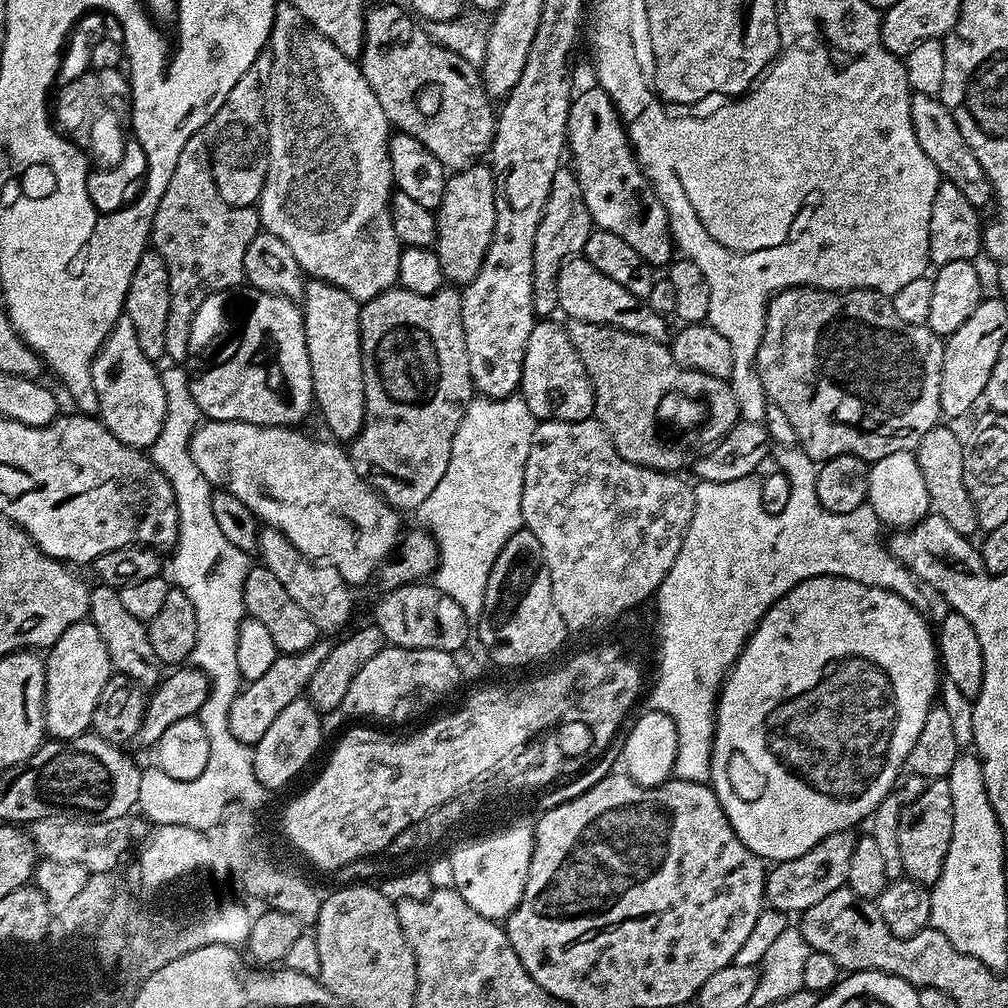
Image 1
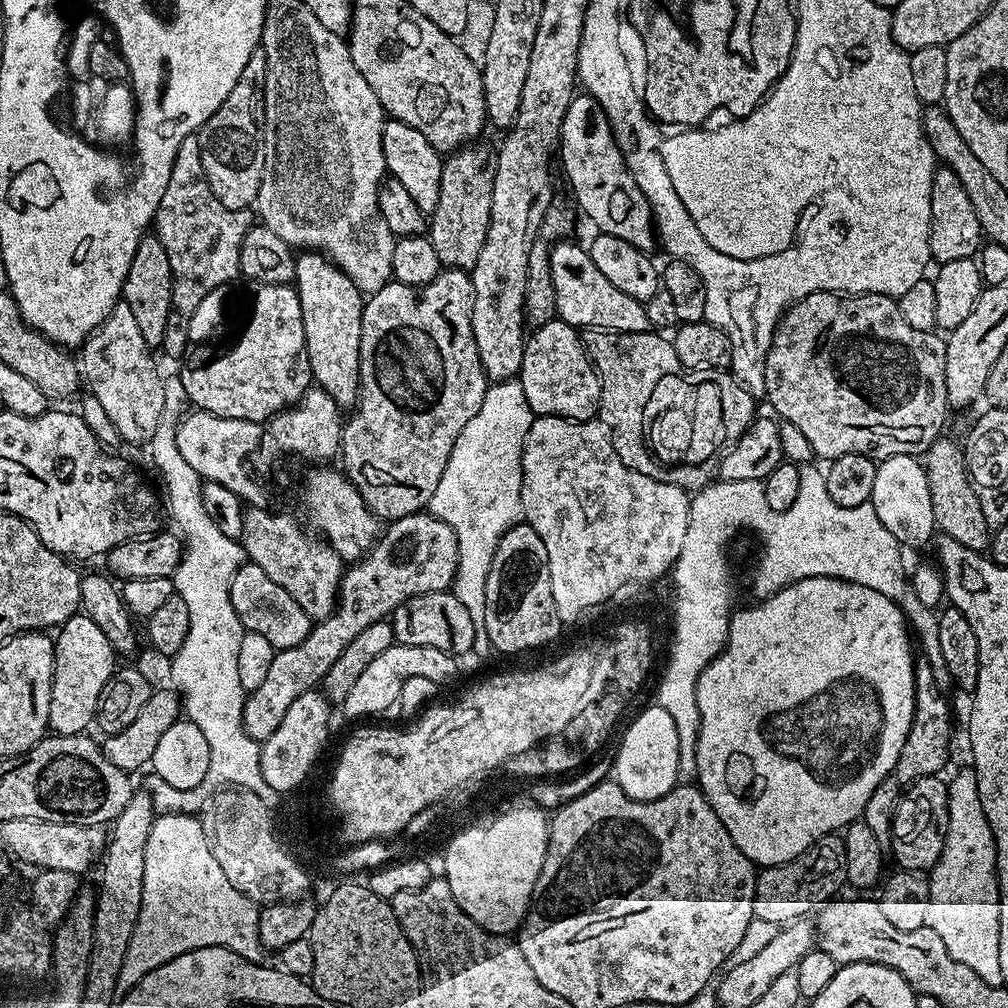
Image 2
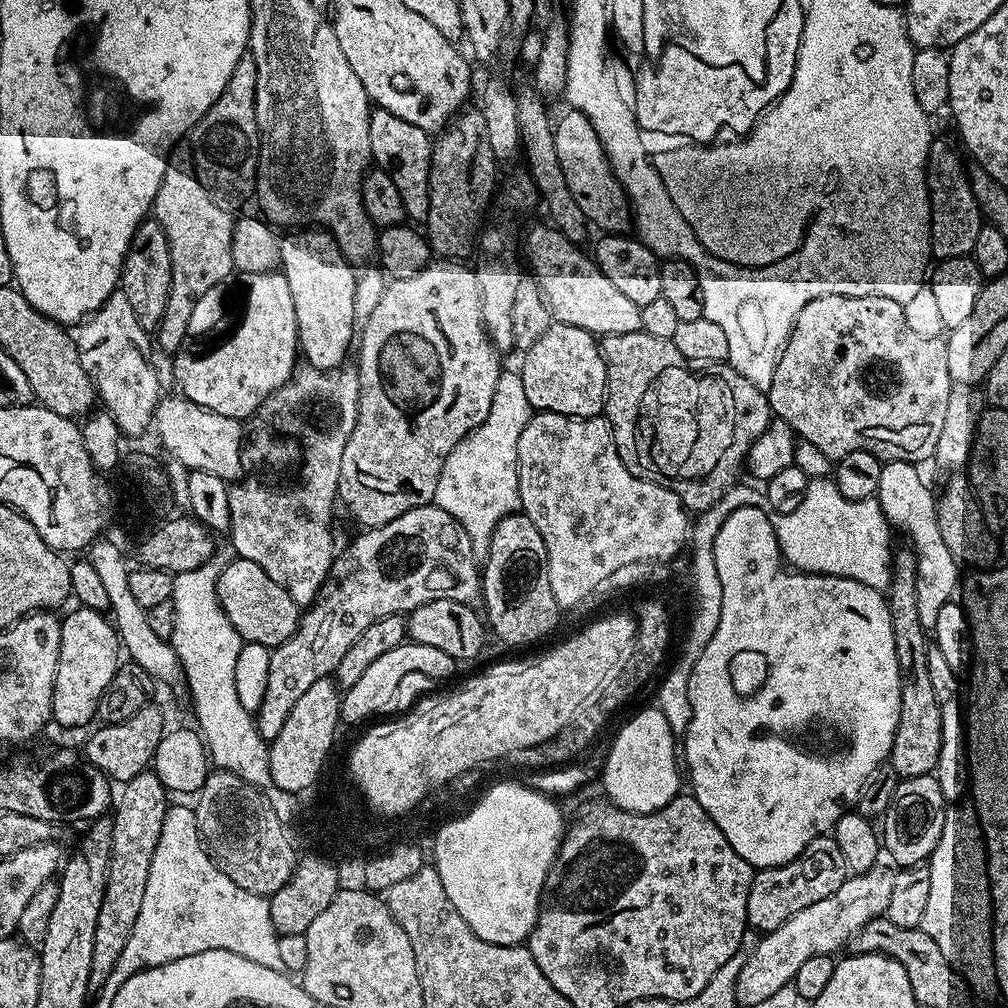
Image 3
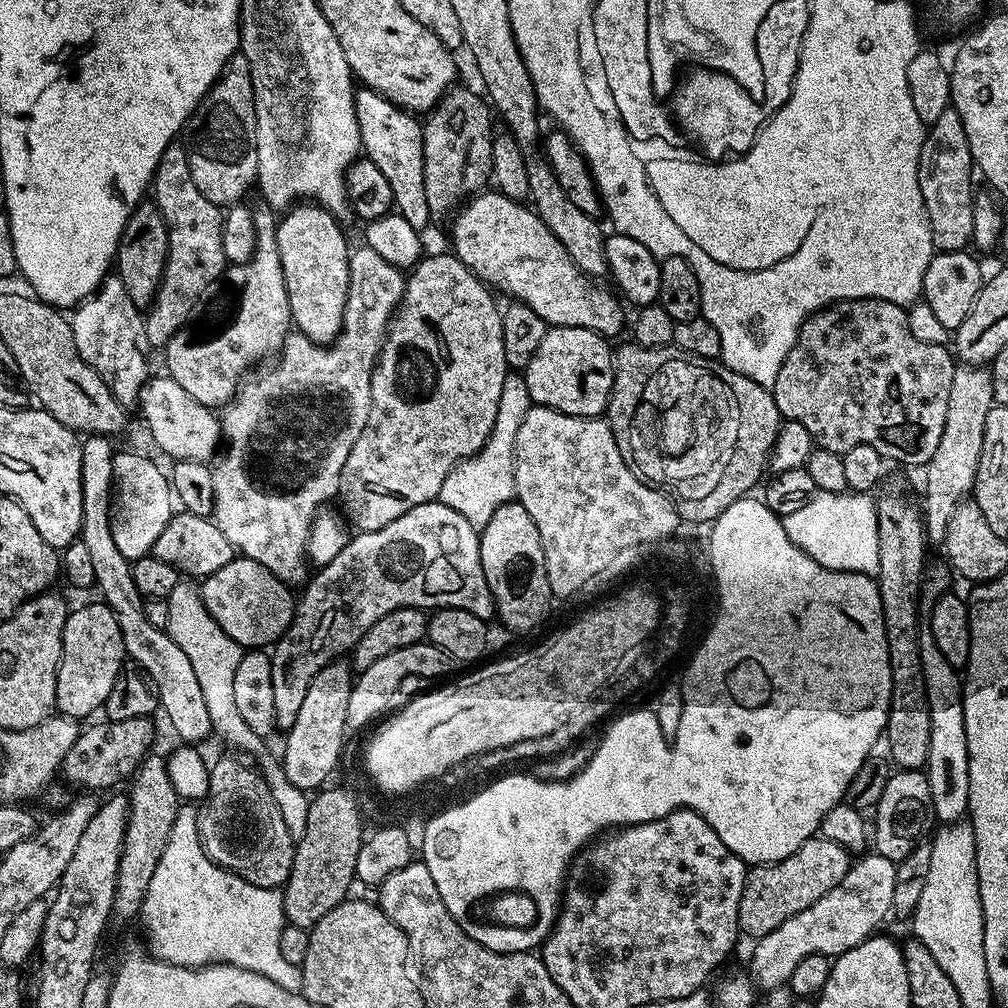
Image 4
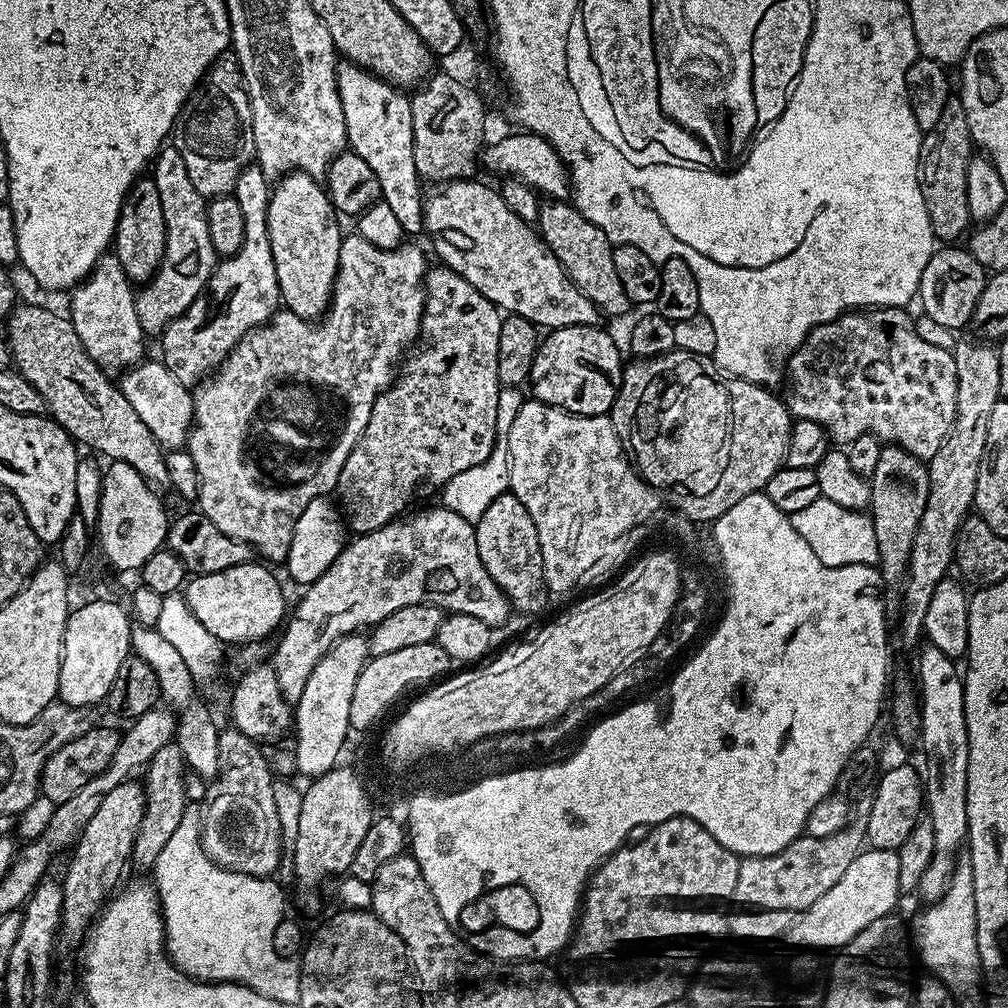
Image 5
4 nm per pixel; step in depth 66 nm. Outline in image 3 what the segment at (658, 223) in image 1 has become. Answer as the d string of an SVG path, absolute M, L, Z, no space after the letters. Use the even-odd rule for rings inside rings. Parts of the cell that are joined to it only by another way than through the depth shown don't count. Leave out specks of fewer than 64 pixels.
M568 110L554 124L558 161L566 176L566 183L578 202L578 210L593 225L605 233L627 233L630 228L630 201L604 152L604 141L596 133L596 125L585 112Z

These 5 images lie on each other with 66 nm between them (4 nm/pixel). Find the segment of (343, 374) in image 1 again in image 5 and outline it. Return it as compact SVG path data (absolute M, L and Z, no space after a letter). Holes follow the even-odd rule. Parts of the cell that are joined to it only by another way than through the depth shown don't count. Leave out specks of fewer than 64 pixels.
M293 170L275 181L268 203L268 233L270 250L274 250L274 270L278 274L283 307L304 320L315 321L332 303L342 239L339 222L332 199L317 177Z

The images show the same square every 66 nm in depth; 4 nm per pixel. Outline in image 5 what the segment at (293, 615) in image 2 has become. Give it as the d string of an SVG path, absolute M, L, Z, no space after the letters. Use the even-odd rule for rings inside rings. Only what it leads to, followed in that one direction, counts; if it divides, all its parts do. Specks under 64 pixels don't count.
M264 562L239 564L214 574L196 574L187 581L182 592L185 602L194 618L198 618L221 644L252 644L255 640L266 639L285 623L284 592L275 574L267 567L271 568Z

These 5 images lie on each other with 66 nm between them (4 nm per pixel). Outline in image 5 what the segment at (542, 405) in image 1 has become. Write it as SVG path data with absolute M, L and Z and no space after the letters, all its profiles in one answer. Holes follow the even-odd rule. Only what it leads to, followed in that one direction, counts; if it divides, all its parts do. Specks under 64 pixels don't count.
M591 324L551 329L543 337L533 358L531 395L543 404L563 408L575 416L603 416L611 413L626 364L620 361L620 348L615 338L602 329Z

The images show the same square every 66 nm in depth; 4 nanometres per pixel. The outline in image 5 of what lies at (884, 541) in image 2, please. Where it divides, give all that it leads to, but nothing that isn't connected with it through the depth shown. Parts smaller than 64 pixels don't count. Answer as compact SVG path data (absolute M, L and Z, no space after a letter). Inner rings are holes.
M823 498L810 502L806 510L798 510L790 516L794 530L806 538L806 546L818 554L818 558L826 566L850 566L851 564L875 565L880 559L878 554L878 538L874 538L874 526L871 515L863 511L848 509L846 506Z

